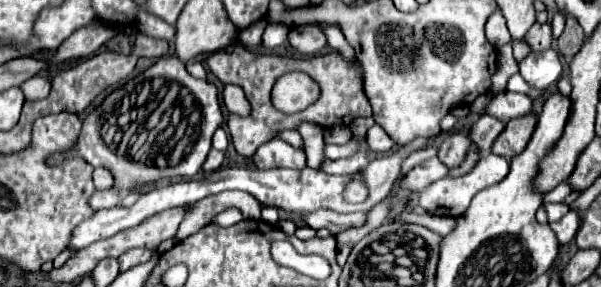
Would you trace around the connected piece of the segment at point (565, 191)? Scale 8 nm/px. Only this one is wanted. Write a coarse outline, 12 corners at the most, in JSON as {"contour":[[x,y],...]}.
{"contour":[[566,182],[542,196],[542,204],[562,202],[570,194]]}

